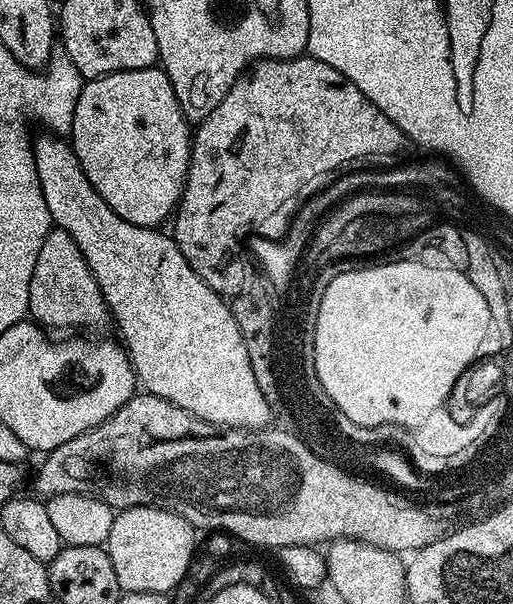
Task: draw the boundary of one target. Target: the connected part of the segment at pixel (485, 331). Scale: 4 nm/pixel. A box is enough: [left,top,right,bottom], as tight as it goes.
[314,261,491,431]

